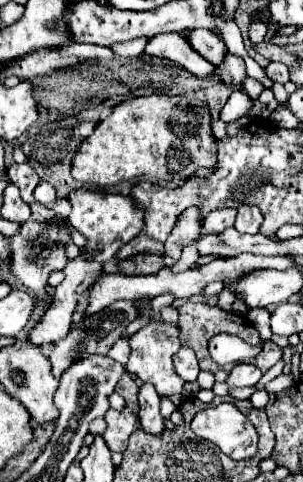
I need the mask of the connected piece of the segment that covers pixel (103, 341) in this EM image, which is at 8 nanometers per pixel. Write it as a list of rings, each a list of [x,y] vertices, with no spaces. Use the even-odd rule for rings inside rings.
[[[115,301],[113,305],[105,307],[101,313],[87,315],[83,321],[75,323],[65,339],[53,343],[51,347],[41,349],[41,351],[45,351],[45,355],[51,361],[53,377],[61,379],[61,373],[71,365],[71,361],[81,359],[81,355],[107,355],[107,351],[113,347],[115,341],[119,341],[121,333],[125,331],[125,327],[131,321],[135,321],[135,317],[137,317],[137,309],[135,309],[133,301]]]

